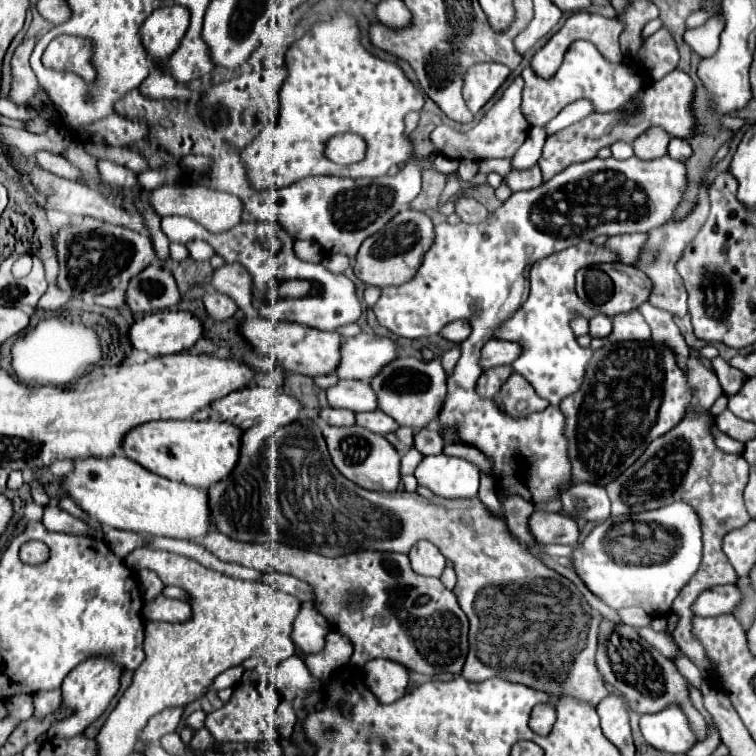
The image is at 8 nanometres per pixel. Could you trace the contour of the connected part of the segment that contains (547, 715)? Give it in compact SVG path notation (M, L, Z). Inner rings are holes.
M543 707L543 717L531 717L529 725L535 733L547 735L555 723L555 711L551 707Z

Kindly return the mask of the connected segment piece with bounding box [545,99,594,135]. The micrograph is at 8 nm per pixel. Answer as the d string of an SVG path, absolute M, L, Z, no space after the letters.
M579 99L579 101L573 101L569 103L567 107L563 107L563 111L551 119L545 127L547 127L547 135L553 135L557 131L561 131L563 127L569 127L573 123L577 123L579 119L587 117L594 112L593 105L587 99Z

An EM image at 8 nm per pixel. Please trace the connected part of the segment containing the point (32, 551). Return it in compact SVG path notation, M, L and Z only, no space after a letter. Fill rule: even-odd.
M29 541L29 543L25 543L25 545L21 547L19 555L21 555L21 561L23 561L23 563L35 565L35 563L45 561L45 559L49 557L49 551L47 551L47 547L45 547L43 543L39 543L39 541Z

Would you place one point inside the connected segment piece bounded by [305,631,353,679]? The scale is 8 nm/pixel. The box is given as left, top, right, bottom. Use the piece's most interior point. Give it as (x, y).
(335, 655)

